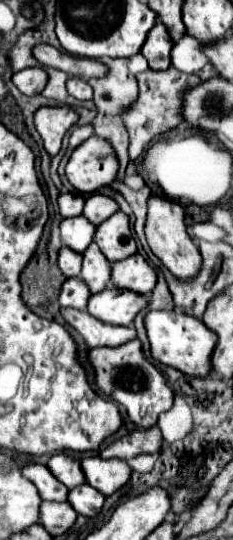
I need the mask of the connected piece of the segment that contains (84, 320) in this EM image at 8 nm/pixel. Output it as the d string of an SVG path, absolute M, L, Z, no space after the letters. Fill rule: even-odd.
M61 308L63 320L73 326L85 340L89 348L97 346L121 346L123 342L129 342L135 338L135 328L127 326L109 326L105 322L99 322L87 310L75 310L75 308Z

